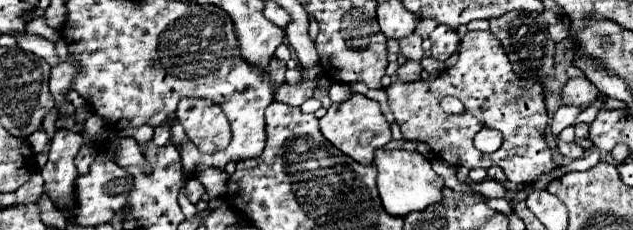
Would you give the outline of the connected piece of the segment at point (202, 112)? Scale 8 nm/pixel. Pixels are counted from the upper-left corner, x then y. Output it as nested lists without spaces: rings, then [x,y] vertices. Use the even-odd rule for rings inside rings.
[[[185,97],[179,101],[175,115],[181,121],[189,141],[203,153],[215,153],[229,145],[231,127],[217,103],[209,99]]]

